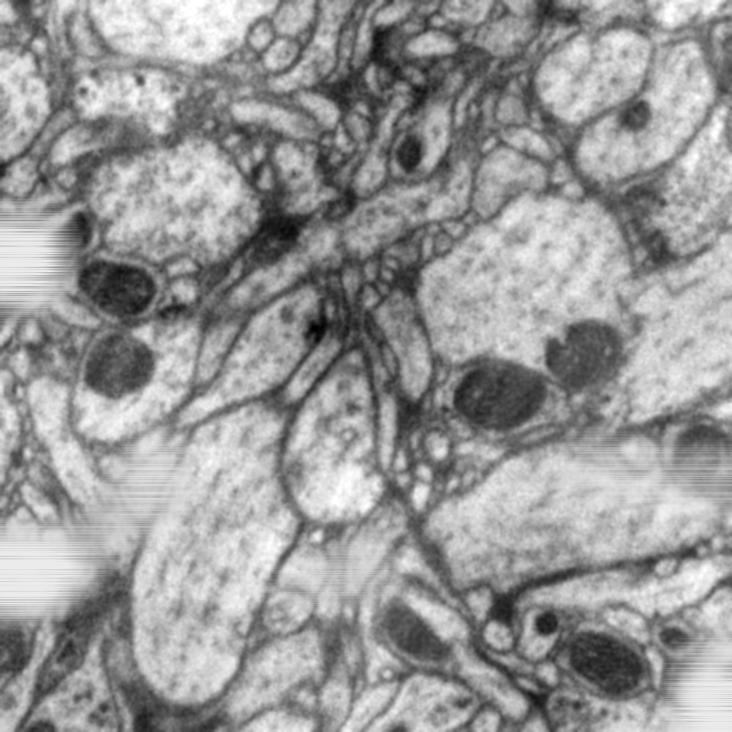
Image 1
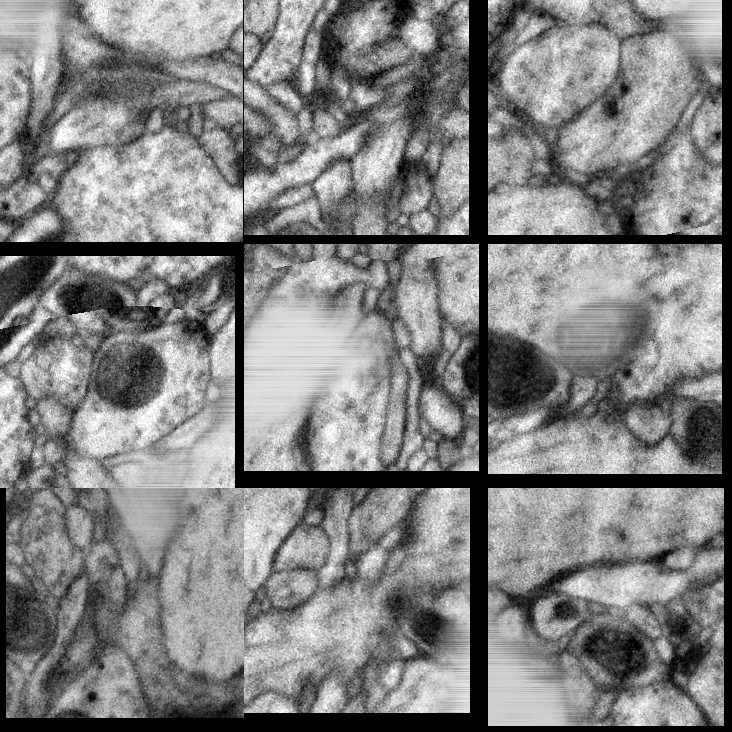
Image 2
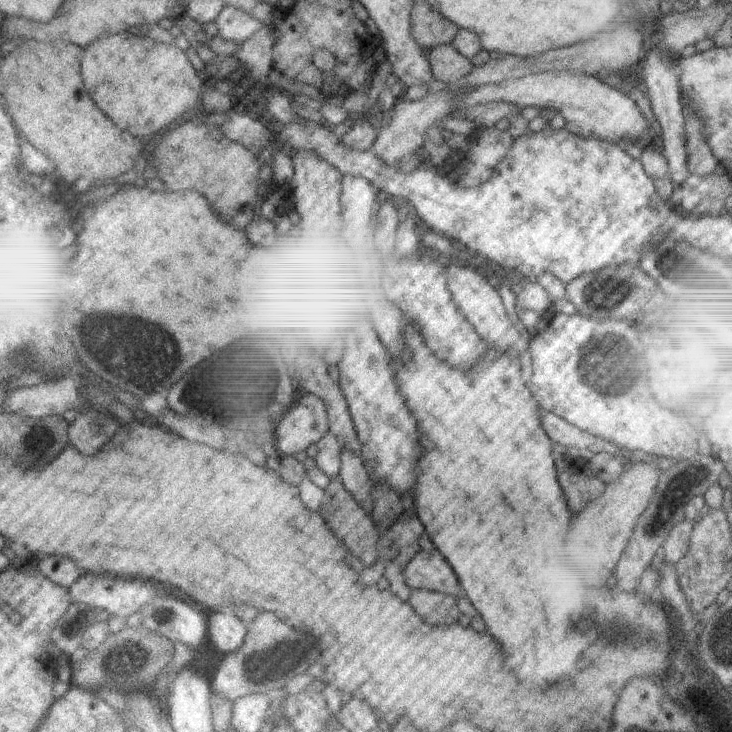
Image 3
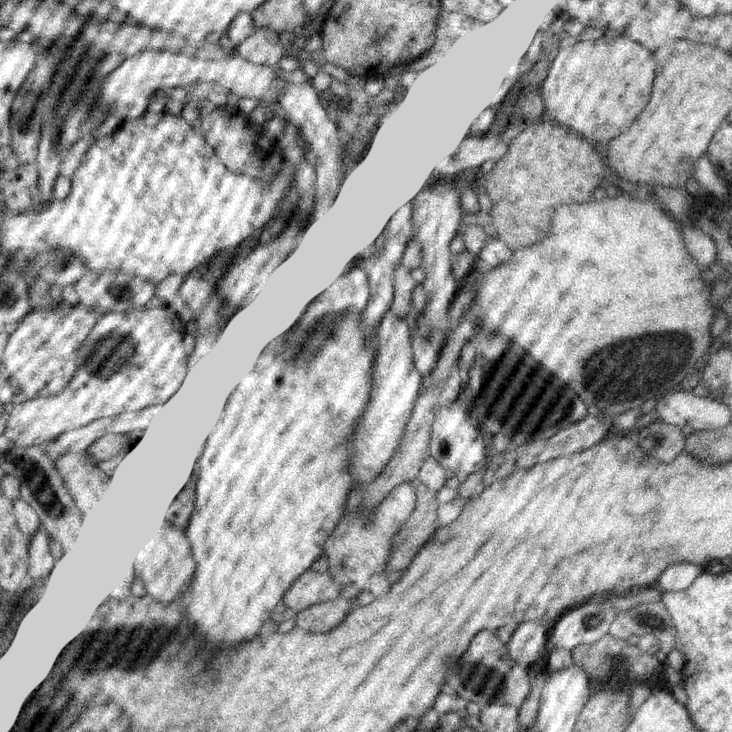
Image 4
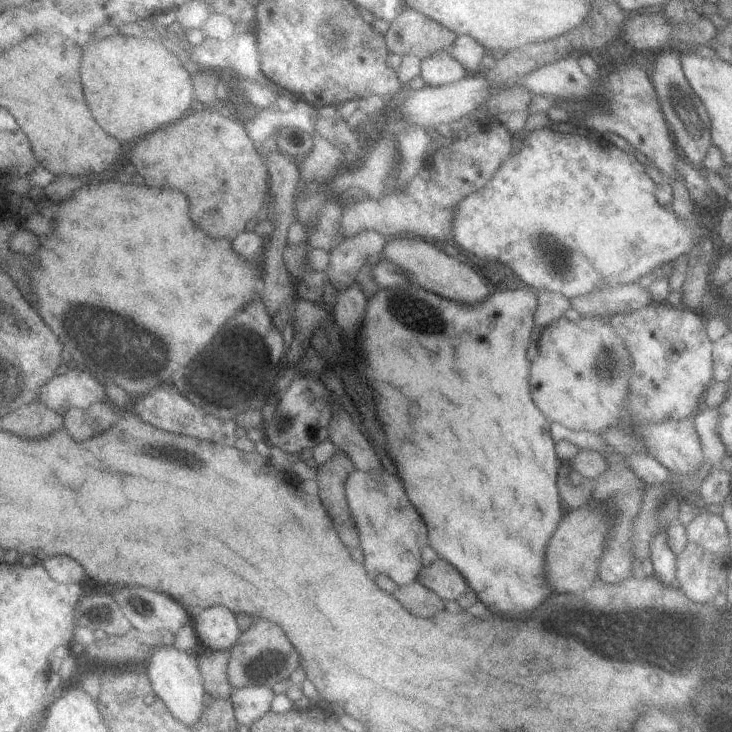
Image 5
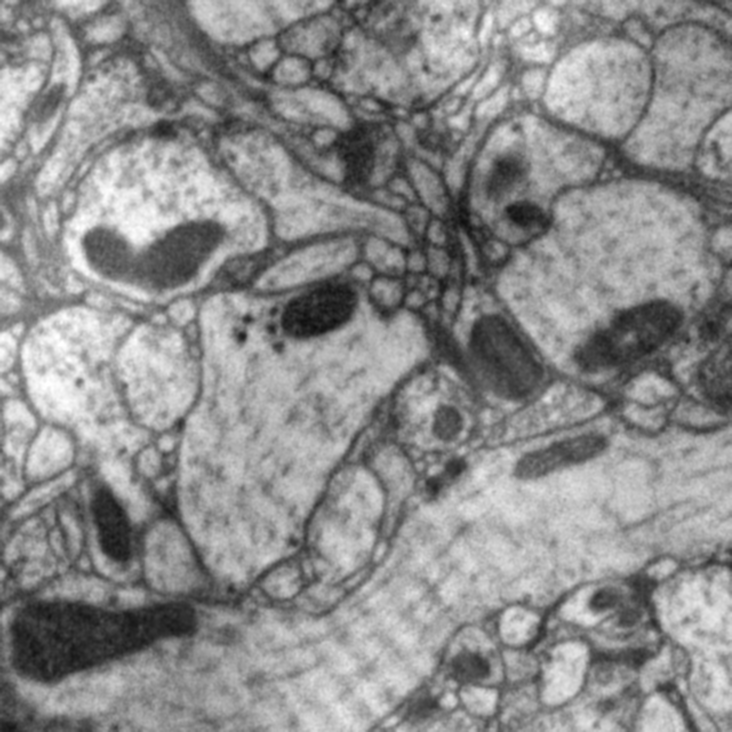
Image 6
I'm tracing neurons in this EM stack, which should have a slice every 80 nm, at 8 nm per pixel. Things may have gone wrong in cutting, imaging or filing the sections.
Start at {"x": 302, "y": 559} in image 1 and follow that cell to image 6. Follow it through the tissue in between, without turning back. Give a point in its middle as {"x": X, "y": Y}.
{"x": 283, "y": 582}

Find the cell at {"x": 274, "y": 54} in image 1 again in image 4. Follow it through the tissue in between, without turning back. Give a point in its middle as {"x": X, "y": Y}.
{"x": 264, "y": 48}

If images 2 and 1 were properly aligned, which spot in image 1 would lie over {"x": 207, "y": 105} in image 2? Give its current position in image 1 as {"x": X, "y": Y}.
{"x": 227, "y": 105}

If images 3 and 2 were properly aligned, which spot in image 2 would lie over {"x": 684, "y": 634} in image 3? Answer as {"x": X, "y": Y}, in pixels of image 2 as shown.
{"x": 72, "y": 617}

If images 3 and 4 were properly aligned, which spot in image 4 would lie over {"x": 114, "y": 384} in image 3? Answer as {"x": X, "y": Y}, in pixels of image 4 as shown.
{"x": 641, "y": 403}

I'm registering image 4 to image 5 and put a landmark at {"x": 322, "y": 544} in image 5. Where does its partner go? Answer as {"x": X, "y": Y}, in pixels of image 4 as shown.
{"x": 434, "y": 563}

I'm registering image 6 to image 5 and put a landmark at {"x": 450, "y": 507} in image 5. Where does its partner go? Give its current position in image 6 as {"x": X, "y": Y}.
{"x": 281, "y": 507}

